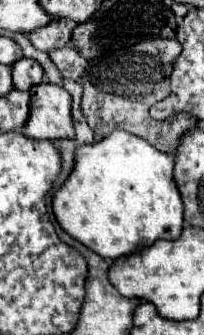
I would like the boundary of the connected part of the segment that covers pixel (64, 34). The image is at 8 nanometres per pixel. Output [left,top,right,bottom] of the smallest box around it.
[30,18,72,52]

